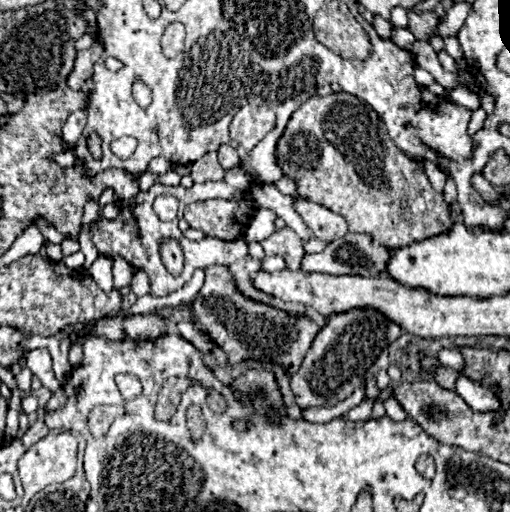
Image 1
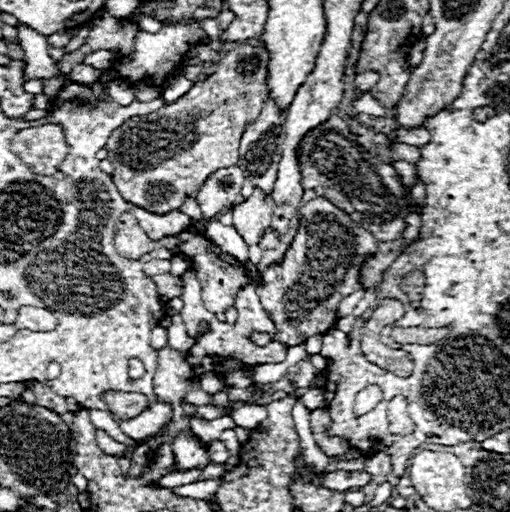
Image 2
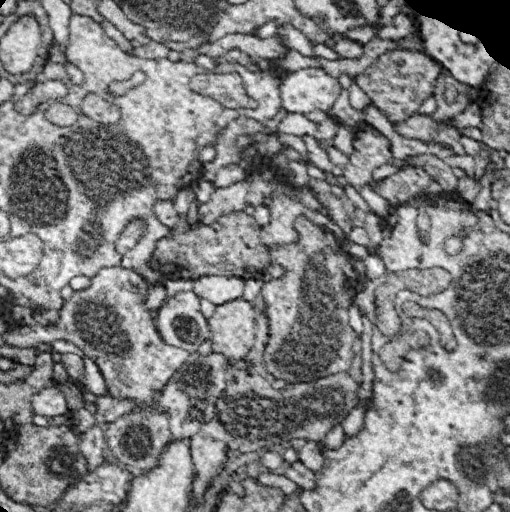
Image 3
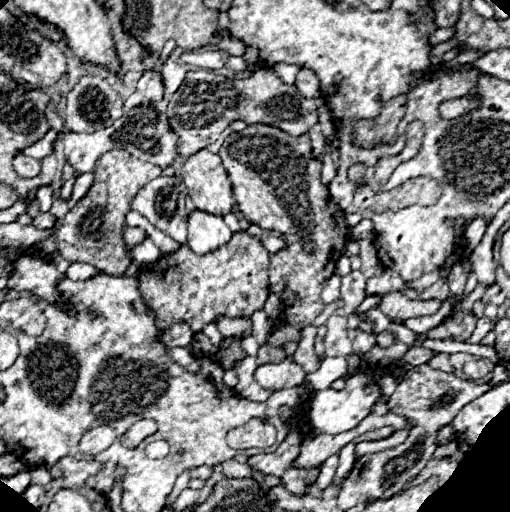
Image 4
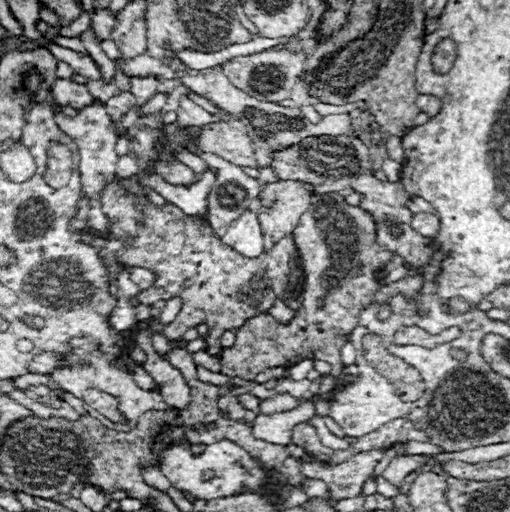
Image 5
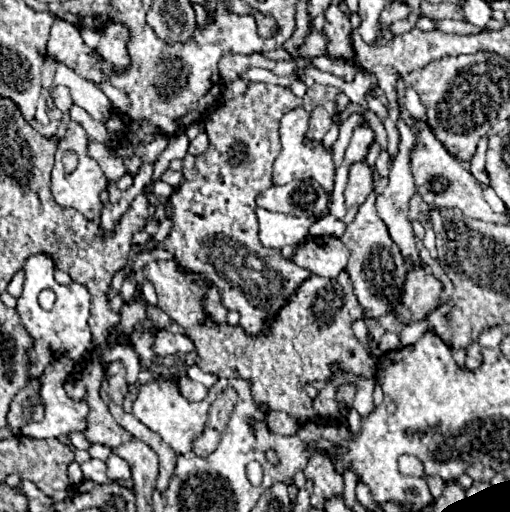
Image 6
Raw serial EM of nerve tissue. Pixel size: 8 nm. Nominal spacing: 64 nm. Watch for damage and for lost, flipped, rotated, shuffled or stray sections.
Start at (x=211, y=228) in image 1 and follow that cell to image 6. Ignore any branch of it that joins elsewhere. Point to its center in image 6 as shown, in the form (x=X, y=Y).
(x=215, y=234)

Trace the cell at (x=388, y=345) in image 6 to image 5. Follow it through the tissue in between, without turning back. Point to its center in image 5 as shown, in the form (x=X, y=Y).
(x=391, y=169)

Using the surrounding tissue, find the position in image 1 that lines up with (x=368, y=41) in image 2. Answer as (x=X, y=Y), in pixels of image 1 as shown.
(x=485, y=347)

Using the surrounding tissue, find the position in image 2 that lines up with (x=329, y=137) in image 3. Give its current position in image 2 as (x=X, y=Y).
(x=233, y=424)

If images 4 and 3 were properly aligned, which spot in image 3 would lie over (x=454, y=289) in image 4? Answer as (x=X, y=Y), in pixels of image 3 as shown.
(x=450, y=191)

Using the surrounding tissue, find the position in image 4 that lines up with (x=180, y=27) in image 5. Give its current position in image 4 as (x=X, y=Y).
(x=14, y=143)

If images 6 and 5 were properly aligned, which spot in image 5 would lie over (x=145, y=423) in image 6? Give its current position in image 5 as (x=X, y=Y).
(x=368, y=431)

